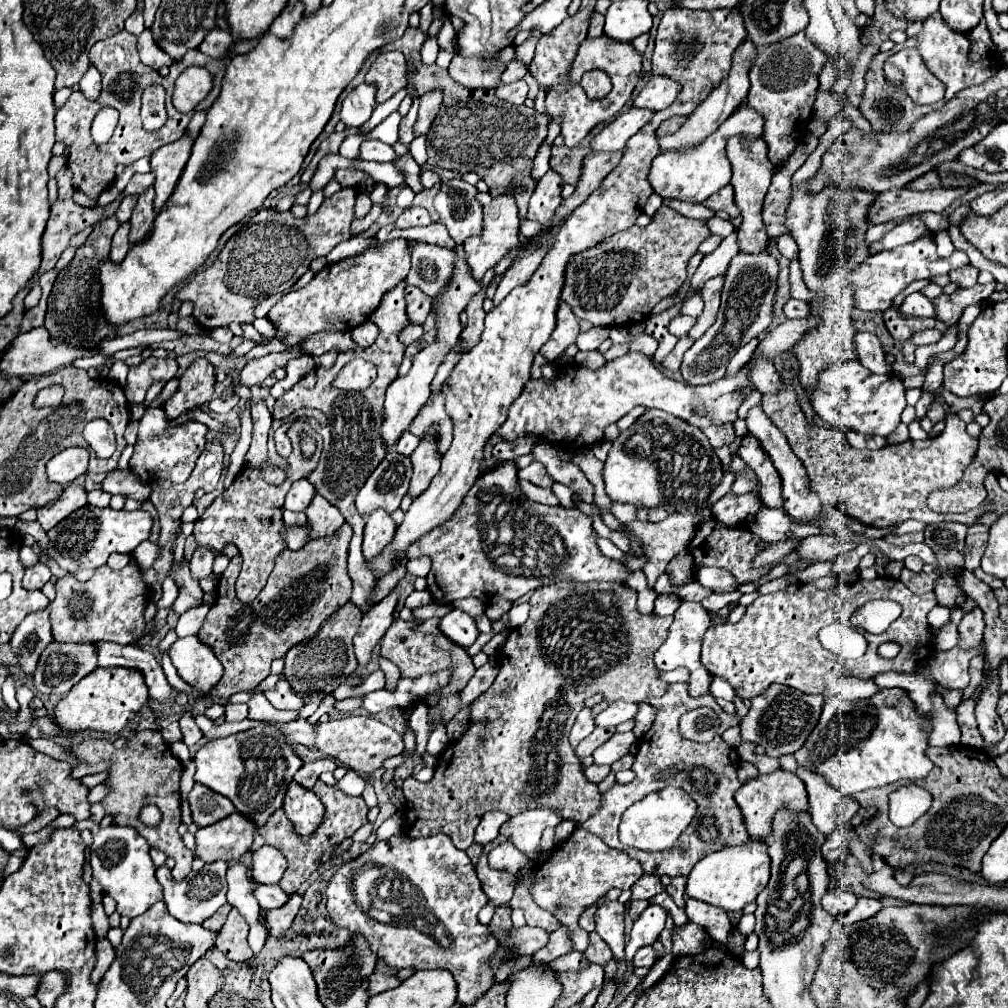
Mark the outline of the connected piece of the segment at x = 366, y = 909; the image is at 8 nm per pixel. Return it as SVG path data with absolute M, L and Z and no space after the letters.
M396 834L396 836L392 836L392 838L384 840L384 842L378 842L378 844L376 844L376 852L370 852L370 866L350 866L350 862L348 862L346 866L340 866L338 872L336 872L336 874L330 878L330 882L328 882L326 896L328 896L328 912L330 912L330 918L334 920L334 924L344 926L344 928L348 928L350 932L362 932L362 934L368 938L368 942L370 942L370 946L372 946L372 952L376 952L378 958L384 960L388 966L394 966L394 968L398 968L398 970L400 970L400 968L408 968L408 966L414 966L414 968L418 968L418 970L424 970L424 968L428 968L428 970L446 968L448 972L452 972L452 976L454 976L454 980L456 980L456 984L458 984L458 1000L460 1000L462 1004L472 1004L472 1002L476 1002L476 998L480 998L482 994L486 994L486 990L492 986L492 974L494 974L494 972L492 972L490 966L488 966L488 958L492 956L492 950L496 950L498 942L496 942L496 938L492 938L492 936L488 934L488 928L482 926L482 924L478 922L478 918L476 918L478 912L480 912L480 908L486 904L486 894L482 892L480 880L478 880L478 876L476 876L476 870L474 870L470 858L466 856L464 850L458 850L446 834L442 834L442 836L438 834L438 836L418 838L418 840L410 840L410 838L404 838L404 834Z

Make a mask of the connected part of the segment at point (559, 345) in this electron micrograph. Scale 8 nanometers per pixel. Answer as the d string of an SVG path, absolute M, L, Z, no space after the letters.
M562 302L558 308L558 322L556 322L556 330L550 336L550 342L542 346L540 354L544 356L546 364L554 364L558 360L558 356L576 342L580 328L578 328L578 318L572 314L572 310Z

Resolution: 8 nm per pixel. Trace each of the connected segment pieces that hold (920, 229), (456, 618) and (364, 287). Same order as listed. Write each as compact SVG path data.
M918 218L904 220L904 222L896 224L890 232L886 232L878 242L874 242L870 246L870 254L878 254L878 252L884 252L884 250L892 250L896 246L902 246L902 244L916 242L918 238L922 238L926 234L928 234L928 228L922 220L918 220Z
M452 608L442 620L440 620L440 632L452 640L458 646L472 646L478 638L478 630L476 630L476 622L474 618L470 618L464 610L460 608Z
M402 238L382 242L384 250L366 250L364 254L346 258L342 262L326 266L322 272L318 272L312 282L300 290L290 290L268 314L268 320L276 328L276 338L282 340L290 350L268 354L258 360L250 360L248 366L242 370L238 384L254 386L260 384L270 372L276 368L282 368L290 358L302 356L298 350L298 344L314 332L322 330L334 330L334 332L350 332L352 328L364 324L370 314L378 308L382 296L396 286L396 282L404 280L410 270L410 254L408 254L408 242Z

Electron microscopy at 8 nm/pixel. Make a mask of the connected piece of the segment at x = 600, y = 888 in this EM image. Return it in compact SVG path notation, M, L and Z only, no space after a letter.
M576 828L568 840L558 844L550 858L544 862L536 862L532 868L532 886L530 894L534 902L552 912L562 926L568 928L568 938L572 940L572 950L584 952L588 948L588 934L578 926L580 914L598 902L608 890L620 888L630 890L632 884L644 874L638 860L630 858L624 852L608 848L598 836L588 834L586 830Z

